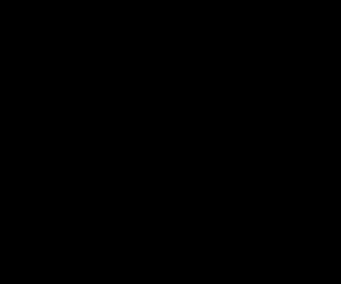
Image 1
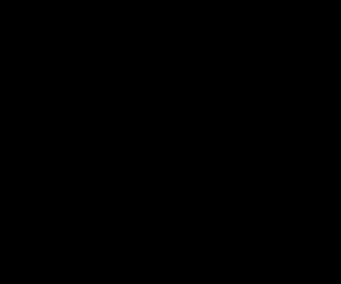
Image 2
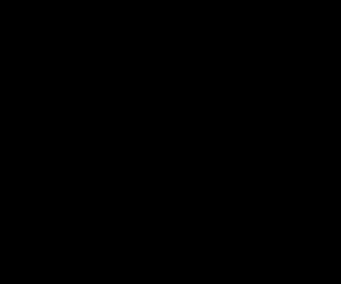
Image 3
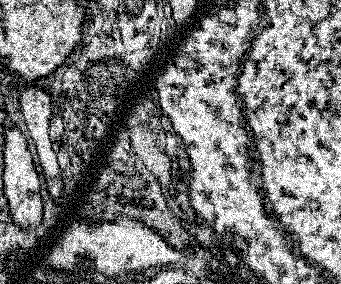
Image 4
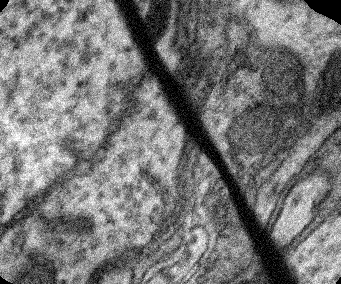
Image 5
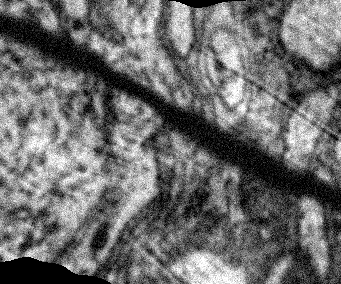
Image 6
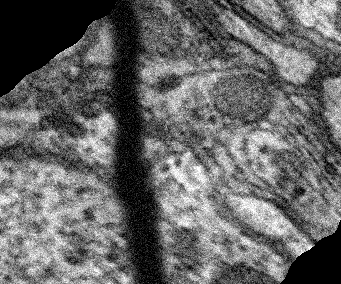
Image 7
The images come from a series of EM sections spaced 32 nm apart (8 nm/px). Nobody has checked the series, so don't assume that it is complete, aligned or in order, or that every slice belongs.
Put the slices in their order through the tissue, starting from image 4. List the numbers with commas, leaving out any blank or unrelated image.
4, 7, 5, 6

